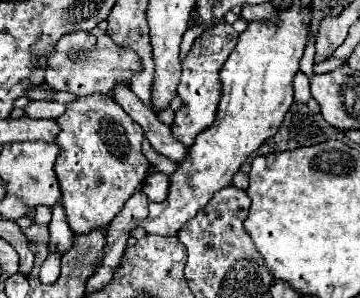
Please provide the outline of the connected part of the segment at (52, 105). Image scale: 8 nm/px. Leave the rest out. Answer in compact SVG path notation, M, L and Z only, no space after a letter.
M31 101L24 109L25 114L34 119L55 119L65 112L65 106L56 101Z

